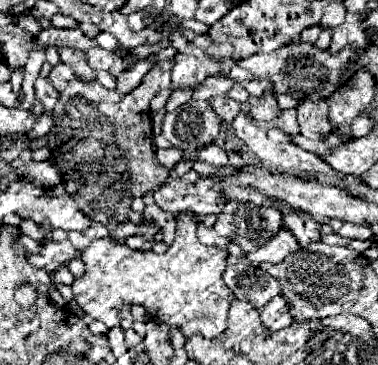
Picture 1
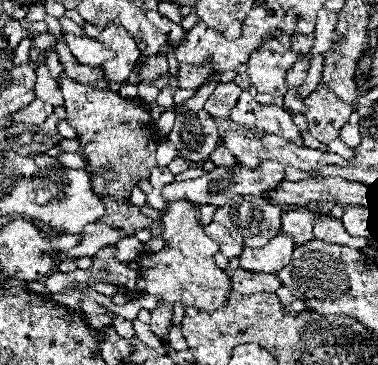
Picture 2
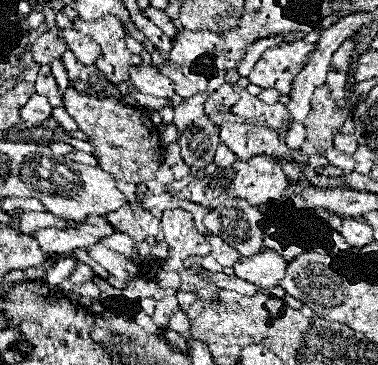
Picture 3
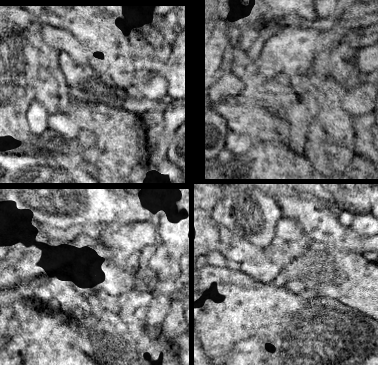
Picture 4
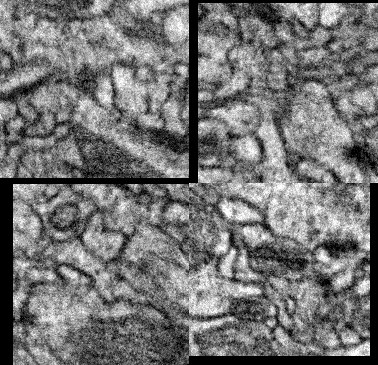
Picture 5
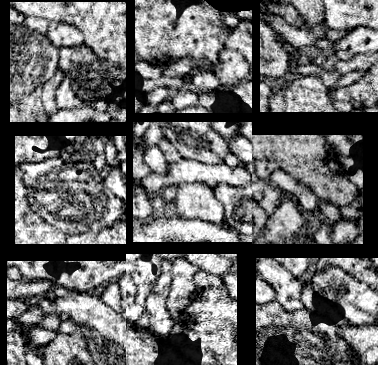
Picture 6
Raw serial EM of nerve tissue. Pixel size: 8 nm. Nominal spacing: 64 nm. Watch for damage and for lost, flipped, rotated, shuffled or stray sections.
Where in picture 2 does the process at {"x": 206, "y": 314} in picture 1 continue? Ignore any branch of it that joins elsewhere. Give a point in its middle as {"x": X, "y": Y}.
{"x": 184, "y": 274}

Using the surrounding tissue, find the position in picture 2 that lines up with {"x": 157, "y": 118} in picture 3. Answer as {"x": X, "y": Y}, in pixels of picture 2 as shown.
{"x": 155, "y": 110}

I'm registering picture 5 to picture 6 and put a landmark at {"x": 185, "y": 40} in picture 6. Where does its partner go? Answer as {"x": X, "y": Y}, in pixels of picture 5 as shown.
{"x": 365, "y": 223}

